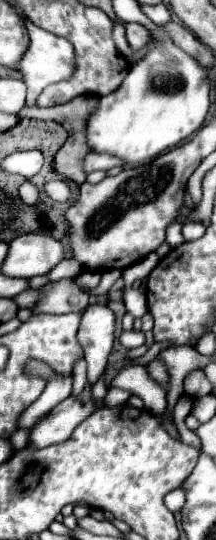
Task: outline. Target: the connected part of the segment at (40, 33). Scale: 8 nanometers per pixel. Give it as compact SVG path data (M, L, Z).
M26 22L26 26L28 26L28 34L30 34L30 46L18 66L18 72L22 74L22 80L26 80L26 86L28 86L26 106L32 108L32 106L36 106L36 98L48 84L72 78L72 74L76 70L76 58L74 58L74 46L66 38L54 36L46 30L40 30L32 22Z

